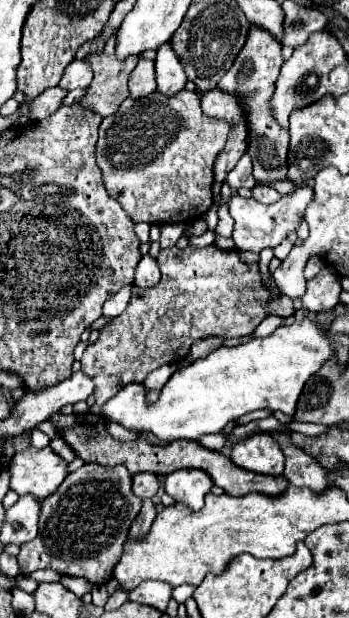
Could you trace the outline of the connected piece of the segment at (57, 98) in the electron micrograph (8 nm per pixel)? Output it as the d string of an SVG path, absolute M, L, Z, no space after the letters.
M61 87L45 89L41 95L37 95L35 99L29 101L29 117L31 117L33 121L41 121L41 119L45 119L47 115L55 113L55 111L61 107L65 95L67 95L67 91L63 91Z

